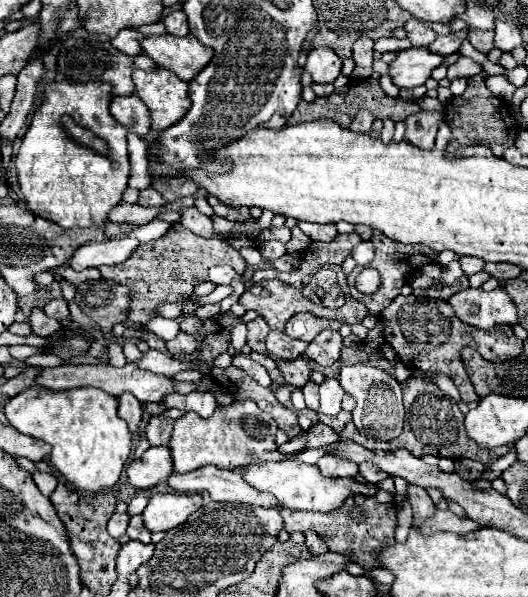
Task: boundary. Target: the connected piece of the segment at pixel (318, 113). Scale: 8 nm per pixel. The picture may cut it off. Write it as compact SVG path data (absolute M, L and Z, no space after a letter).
M377 76L377 78L367 78L367 80L351 80L345 88L335 90L335 92L333 92L331 96L327 96L327 98L315 98L315 102L305 102L305 100L301 100L299 106L297 106L297 110L293 112L293 116L289 118L287 124L309 122L309 120L319 120L319 118L329 118L329 120L333 120L333 122L337 122L337 124L341 124L341 126L347 128L347 126L351 124L351 120L355 118L355 114L357 114L359 110L363 110L363 108L367 108L367 110L371 110L371 112L377 112L377 118L381 118L381 120L387 120L387 118L389 118L389 120L393 120L393 122L405 120L409 114L421 110L415 102L405 100L405 98L401 98L401 96L389 98L389 96L381 90L381 86L379 86L379 76Z

